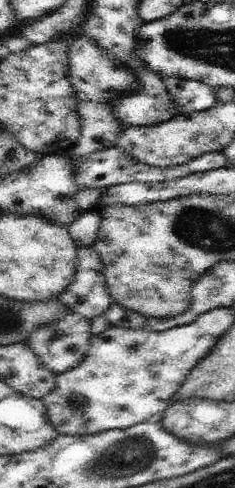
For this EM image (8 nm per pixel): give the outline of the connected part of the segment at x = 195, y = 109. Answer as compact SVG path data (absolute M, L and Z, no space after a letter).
M170 77L165 82L174 101L182 107L182 114L200 113L219 103L217 88L206 82L182 77Z

